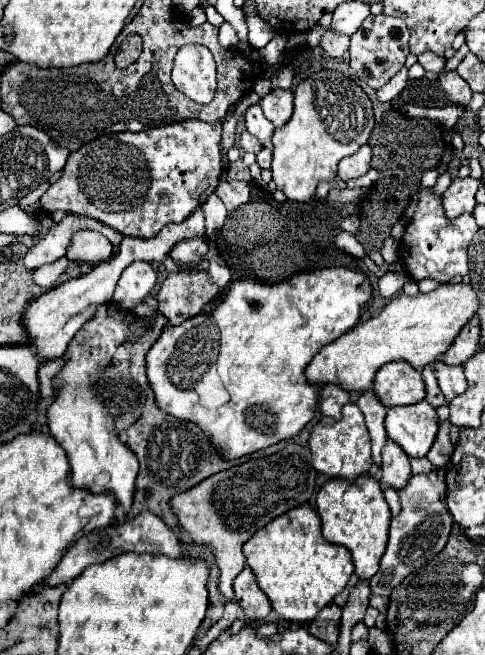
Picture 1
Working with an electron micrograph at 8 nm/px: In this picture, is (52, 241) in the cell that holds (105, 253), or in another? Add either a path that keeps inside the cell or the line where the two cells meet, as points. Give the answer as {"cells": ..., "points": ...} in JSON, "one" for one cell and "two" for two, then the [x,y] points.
{"cells":"two","points":[[66,256],[67,248],[76,229],[95,229],[103,234],[114,246]]}

